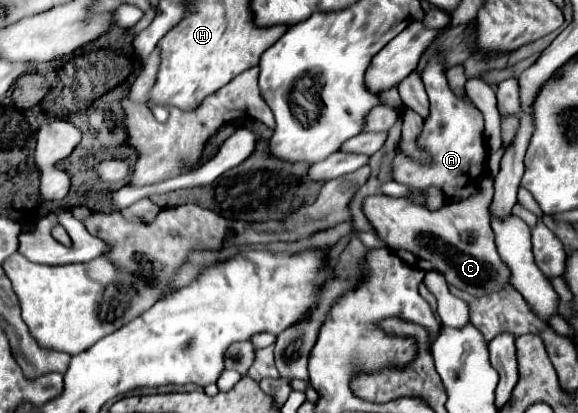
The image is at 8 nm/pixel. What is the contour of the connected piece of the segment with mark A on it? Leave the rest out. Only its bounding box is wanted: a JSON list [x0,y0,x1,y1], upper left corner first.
[393,57,485,203]

